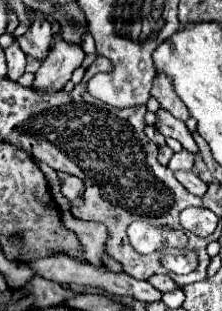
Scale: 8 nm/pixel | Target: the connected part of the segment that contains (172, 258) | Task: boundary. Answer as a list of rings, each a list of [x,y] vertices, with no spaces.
[[[188,251],[184,255],[168,255],[168,253],[164,253],[162,255],[162,265],[166,265],[166,269],[170,273],[182,275],[182,273],[194,271],[196,265],[198,265],[198,259],[196,259],[196,253],[194,251]]]

